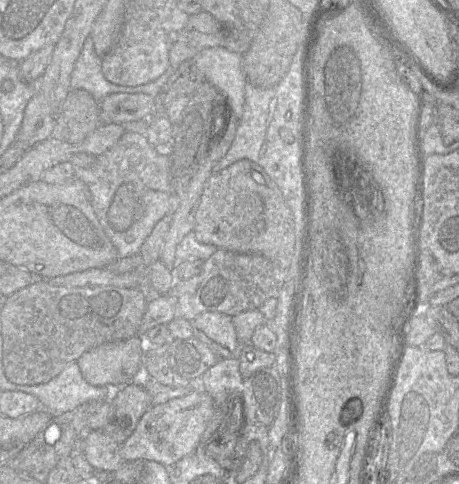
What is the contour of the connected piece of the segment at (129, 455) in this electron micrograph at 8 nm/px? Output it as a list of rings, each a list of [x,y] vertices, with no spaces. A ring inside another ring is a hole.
[[[200,387],[194,388],[190,394],[185,396],[163,404],[152,405],[140,418],[133,433],[120,445],[120,456],[125,461],[155,461],[168,467],[195,451],[214,413],[215,403],[213,398]]]

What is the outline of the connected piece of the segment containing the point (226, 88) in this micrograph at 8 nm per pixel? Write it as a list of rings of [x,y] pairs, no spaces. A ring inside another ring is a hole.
[[[217,46],[203,49],[191,60],[203,73],[205,80],[225,96],[231,112],[241,119],[247,84],[242,67],[243,55]]]

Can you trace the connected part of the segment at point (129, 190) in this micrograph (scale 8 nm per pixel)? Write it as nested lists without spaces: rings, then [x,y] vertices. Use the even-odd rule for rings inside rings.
[[[122,184],[116,191],[108,210],[108,221],[118,232],[126,231],[134,221],[136,187]]]

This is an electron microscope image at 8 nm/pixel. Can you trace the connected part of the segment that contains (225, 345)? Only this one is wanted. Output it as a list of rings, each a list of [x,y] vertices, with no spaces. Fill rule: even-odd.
[[[208,311],[191,321],[194,336],[209,346],[219,359],[238,357],[242,346],[232,317],[222,312]]]

